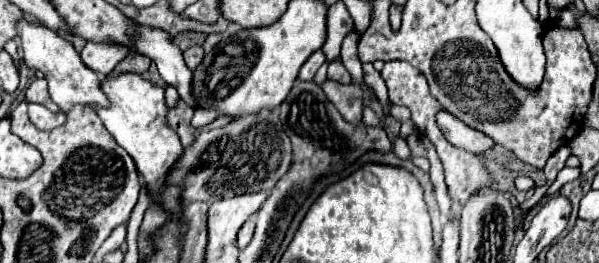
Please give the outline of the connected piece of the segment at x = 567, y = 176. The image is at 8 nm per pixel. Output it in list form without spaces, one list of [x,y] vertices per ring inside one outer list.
[[[565,166],[557,175],[556,180],[549,187],[547,192],[545,193],[545,198],[547,199],[551,195],[557,194],[562,187],[563,184],[567,182],[574,181],[581,175],[580,167],[567,167]]]

